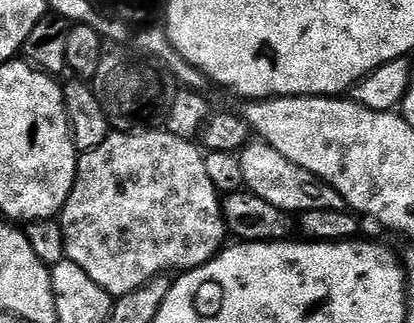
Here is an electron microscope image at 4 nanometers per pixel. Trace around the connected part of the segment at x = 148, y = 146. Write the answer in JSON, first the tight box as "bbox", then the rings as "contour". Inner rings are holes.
{"bbox":[59,128,245,299],"contour":[[[150,128],[140,132],[111,132],[99,148],[84,151],[77,160],[77,175],[71,196],[67,196],[67,204],[61,209],[59,221],[63,228],[63,244],[65,245],[65,257],[68,261],[79,264],[99,288],[103,288],[107,293],[112,294],[114,299],[123,297],[127,292],[135,292],[135,288],[143,288],[153,278],[159,278],[168,275],[169,270],[184,272],[194,270],[196,266],[206,266],[211,259],[217,257],[226,245],[227,227],[225,217],[221,214],[220,192],[237,192],[245,185],[243,180],[243,164],[237,154],[228,154],[227,152],[208,152],[205,157],[205,170],[201,167],[201,158],[193,154],[194,143],[187,138],[176,138],[167,132],[162,132],[157,128]]]}

